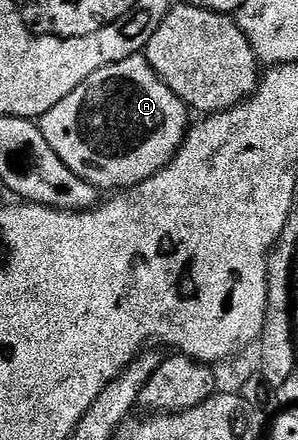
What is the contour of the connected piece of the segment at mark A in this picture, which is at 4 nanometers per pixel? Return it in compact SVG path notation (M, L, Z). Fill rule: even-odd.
M133 54L127 60L104 66L99 68L99 72L87 76L75 92L63 96L51 112L39 119L39 125L47 144L51 144L51 152L55 152L55 156L75 172L75 176L101 192L124 192L130 186L138 186L143 180L155 176L177 155L191 125L189 117L191 111L182 98L167 88L144 56Z

